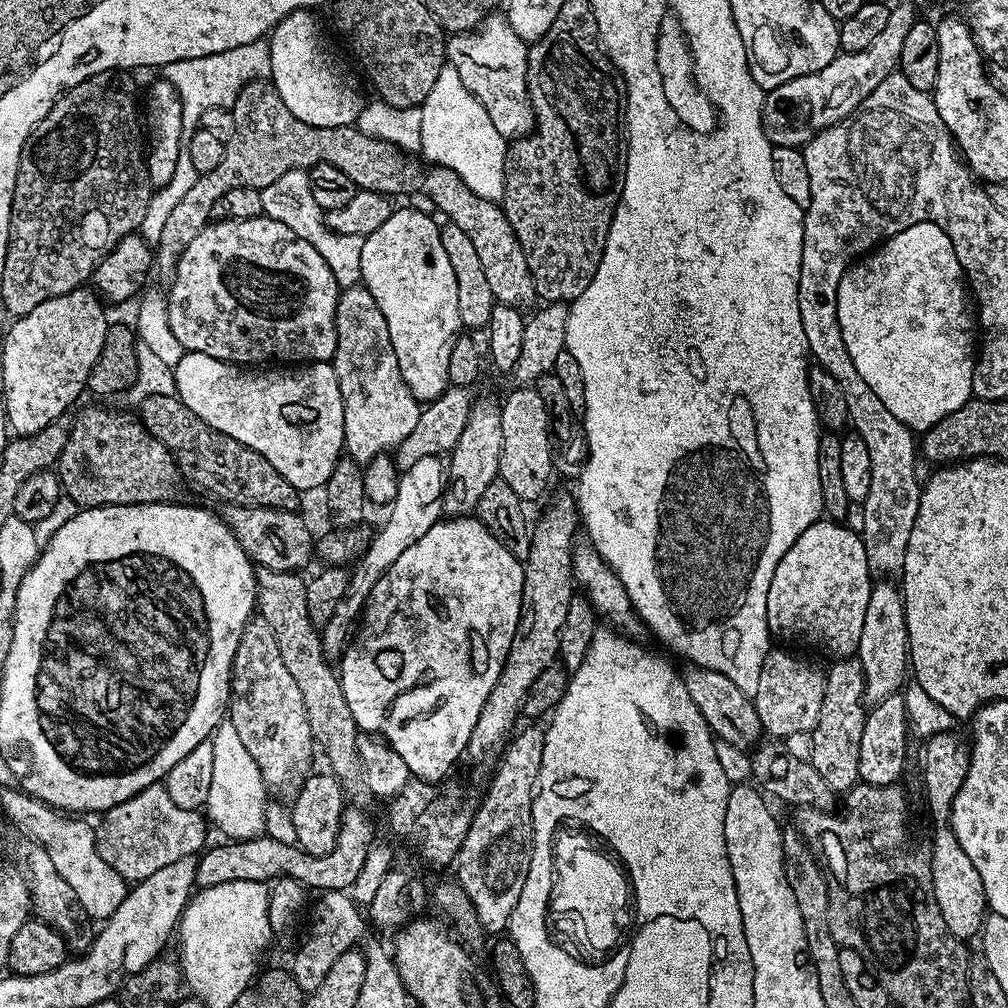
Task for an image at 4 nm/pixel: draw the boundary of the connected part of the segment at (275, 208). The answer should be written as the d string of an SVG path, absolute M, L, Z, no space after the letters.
M305 169L286 170L282 178L270 182L270 186L260 189L260 193L264 215L290 226L290 230L294 230L298 238L310 242L310 246L314 246L314 250L318 250L318 254L326 258L326 266L330 266L330 274L334 274L336 283L341 289L354 288L361 283L364 237L338 234L328 227L325 223L325 213L318 206L318 202L314 202L314 194L310 194L310 178Z

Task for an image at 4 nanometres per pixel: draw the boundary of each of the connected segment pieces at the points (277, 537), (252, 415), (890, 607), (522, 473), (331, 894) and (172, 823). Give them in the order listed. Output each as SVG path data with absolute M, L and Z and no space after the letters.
M243 504L223 505L222 519L234 534L253 565L269 568L275 572L299 573L300 568L314 560L314 535L308 524L287 508L245 508Z
M184 352L181 357L174 364L175 395L190 406L190 410L194 410L199 420L262 454L262 458L266 458L266 462L270 462L270 466L274 466L274 470L278 470L278 474L282 474L292 488L323 489L344 452L342 390L331 363L313 362L303 366L272 366L267 370L253 370L248 366L215 360L210 358L210 354Z
M873 583L872 593L866 606L866 622L862 622L858 658L862 662L862 674L866 678L864 699L869 705L897 695L905 687L904 679L909 679L910 676L904 597L901 589L897 585L895 588L892 584L895 583Z
M520 386L509 394L500 404L500 417L502 418L502 458L500 459L500 475L499 479L506 482L506 486L510 486L510 490L514 490L514 494L518 494L518 498L522 502L528 500L536 500L548 488L548 479L554 476L552 467L552 438L550 435L550 421L548 411L542 402L542 398L536 392L535 387Z
M328 890L321 896L324 897L312 908L308 933L305 934L304 941L290 964L292 976L305 994L311 994L320 985L339 956L353 951L359 945L356 943L363 938L364 928L366 929L365 913L347 891Z
M163 783L152 784L134 794L134 798L109 808L101 820L104 821L94 828L96 853L125 882L145 880L154 874L154 870L162 870L162 866L170 866L170 862L178 862L178 858L196 856L205 847L204 839L210 831L199 811L174 806Z

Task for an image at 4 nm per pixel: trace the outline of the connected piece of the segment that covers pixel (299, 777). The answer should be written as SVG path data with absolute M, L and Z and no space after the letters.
M259 618L249 620L242 630L232 663L226 716L256 761L266 788L287 798L295 797L310 772L312 748L314 752L312 731L298 682L294 682L290 670L286 670L286 662L282 662L274 630Z

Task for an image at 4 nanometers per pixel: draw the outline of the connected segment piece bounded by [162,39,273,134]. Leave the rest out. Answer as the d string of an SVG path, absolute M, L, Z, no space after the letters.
M267 39L246 42L246 46L234 46L234 50L222 50L222 54L206 54L202 58L190 58L163 65L163 79L178 90L182 102L182 126L185 133L196 131L202 114L215 108L231 109L238 94L250 82L273 75L270 66L270 50Z

